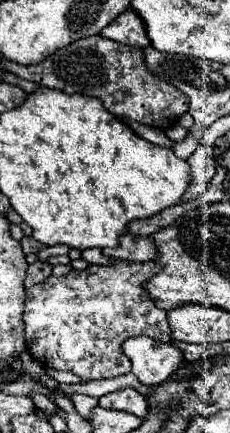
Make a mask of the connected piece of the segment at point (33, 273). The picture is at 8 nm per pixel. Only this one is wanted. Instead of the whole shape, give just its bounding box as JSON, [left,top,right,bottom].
[24,261,52,289]

